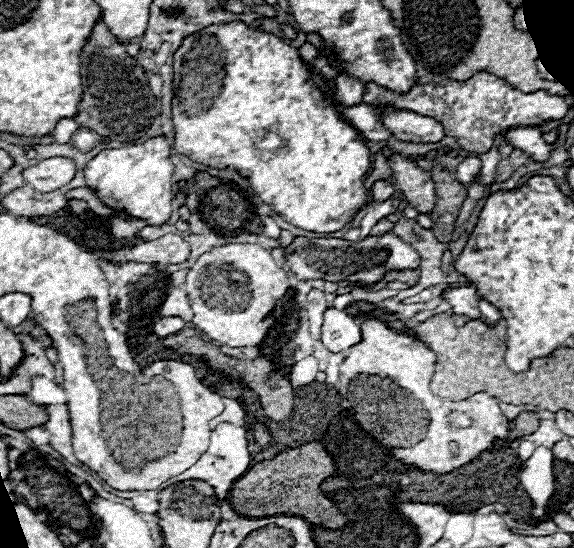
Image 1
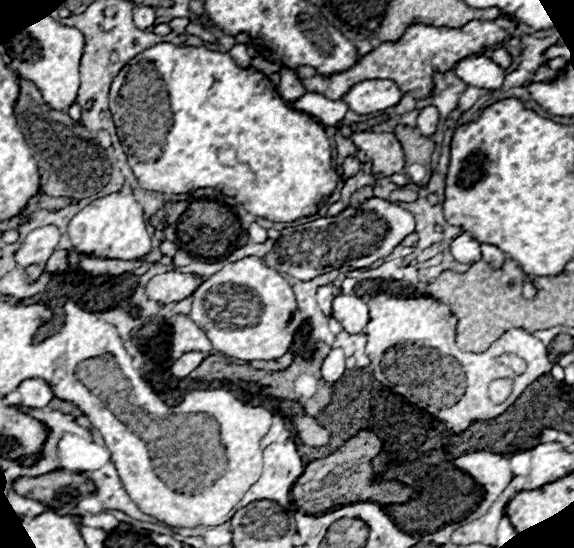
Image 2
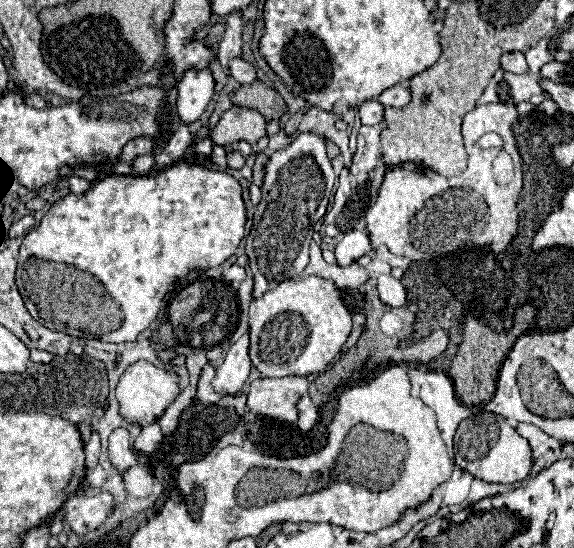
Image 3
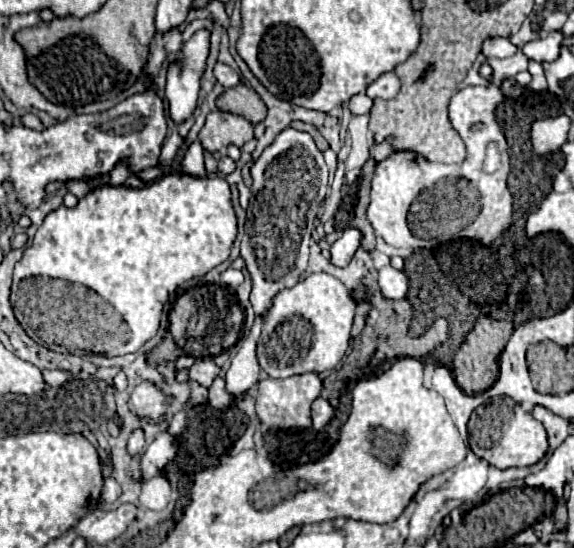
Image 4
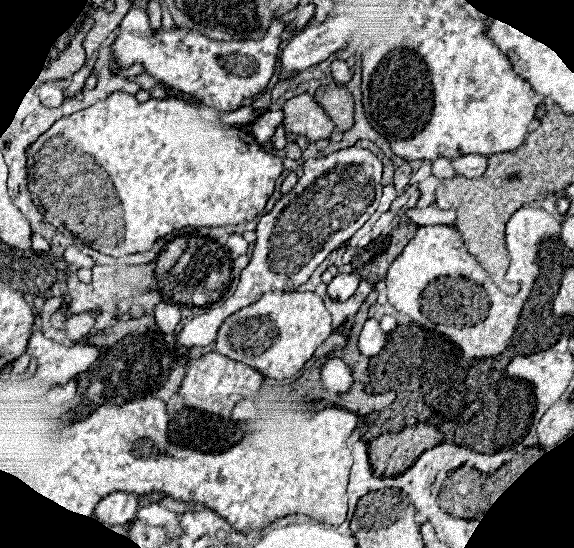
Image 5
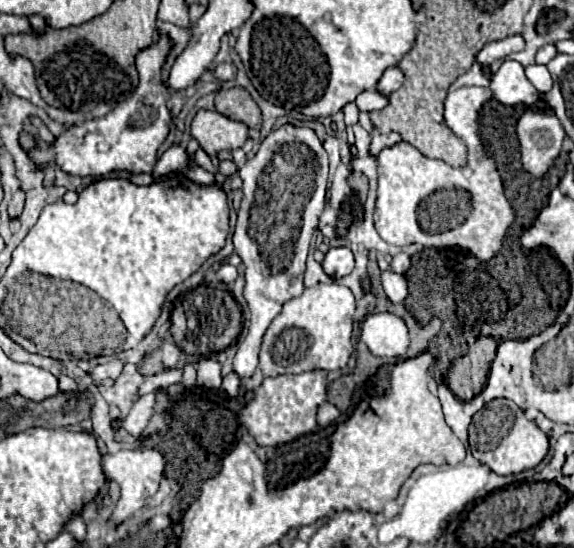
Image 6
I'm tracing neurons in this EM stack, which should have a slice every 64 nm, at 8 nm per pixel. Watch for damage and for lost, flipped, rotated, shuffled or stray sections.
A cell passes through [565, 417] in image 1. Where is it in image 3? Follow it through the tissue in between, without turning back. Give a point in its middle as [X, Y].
[516, 62]

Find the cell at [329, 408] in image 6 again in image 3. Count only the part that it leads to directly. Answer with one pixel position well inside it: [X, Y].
[308, 414]

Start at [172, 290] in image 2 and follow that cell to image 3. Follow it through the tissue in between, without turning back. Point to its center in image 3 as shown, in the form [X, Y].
[229, 379]

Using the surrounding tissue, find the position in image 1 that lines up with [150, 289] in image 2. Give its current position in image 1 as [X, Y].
[151, 247]

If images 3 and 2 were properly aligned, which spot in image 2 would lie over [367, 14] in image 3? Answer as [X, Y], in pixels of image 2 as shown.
[546, 190]

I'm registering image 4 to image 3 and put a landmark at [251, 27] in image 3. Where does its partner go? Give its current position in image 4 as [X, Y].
[231, 31]

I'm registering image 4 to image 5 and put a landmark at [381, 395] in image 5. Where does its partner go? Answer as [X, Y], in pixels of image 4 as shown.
[431, 327]

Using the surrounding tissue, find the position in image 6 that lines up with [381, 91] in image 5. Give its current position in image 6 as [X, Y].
[270, 69]

